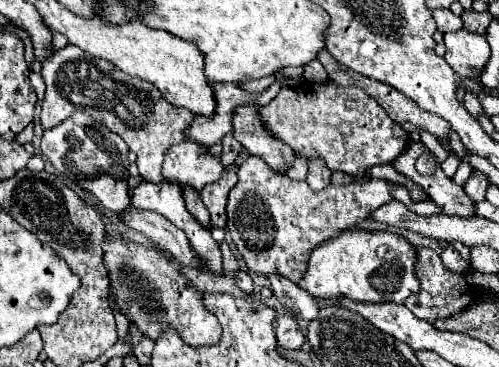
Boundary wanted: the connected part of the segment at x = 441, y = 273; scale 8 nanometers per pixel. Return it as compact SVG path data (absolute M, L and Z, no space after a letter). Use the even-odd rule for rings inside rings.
M419 248L417 250L417 264L415 264L415 276L419 278L421 282L421 290L417 296L411 296L411 300L405 302L405 306L421 320L427 320L427 322L435 322L439 318L449 318L457 312L461 312L465 306L469 306L473 300L477 300L481 296L481 292L469 284L465 284L463 280L463 274L451 274L439 254L435 250L429 250L429 248Z

